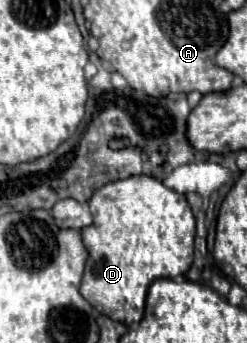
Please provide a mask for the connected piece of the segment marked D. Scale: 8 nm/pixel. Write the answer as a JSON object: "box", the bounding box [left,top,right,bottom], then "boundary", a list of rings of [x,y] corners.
{"box":[80,174,196,322],"boundary":[[[144,174],[102,186],[92,194],[88,206],[94,222],[82,230],[88,262],[80,294],[100,314],[116,322],[140,322],[146,292],[154,278],[176,278],[192,264],[196,232],[192,210],[184,194],[176,194],[160,180]]]}

